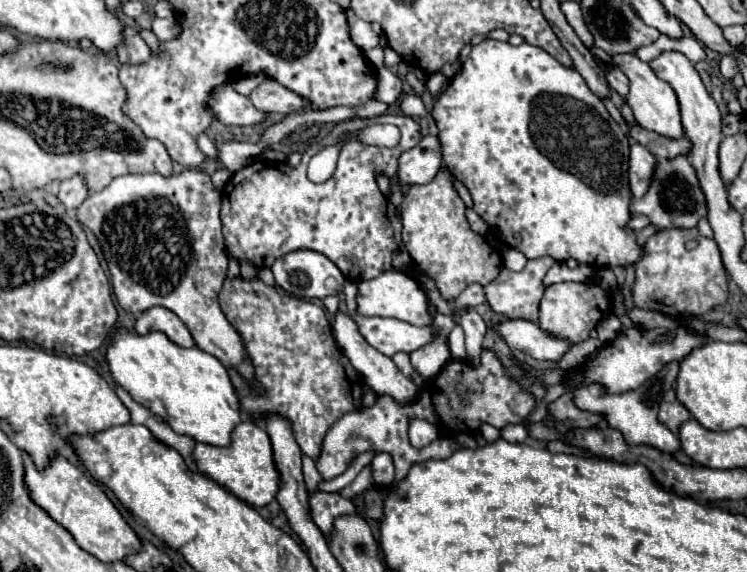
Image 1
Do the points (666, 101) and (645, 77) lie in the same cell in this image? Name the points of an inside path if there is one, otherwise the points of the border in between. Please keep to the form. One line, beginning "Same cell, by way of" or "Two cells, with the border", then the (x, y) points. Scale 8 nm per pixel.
Same cell, by way of (655, 90)

